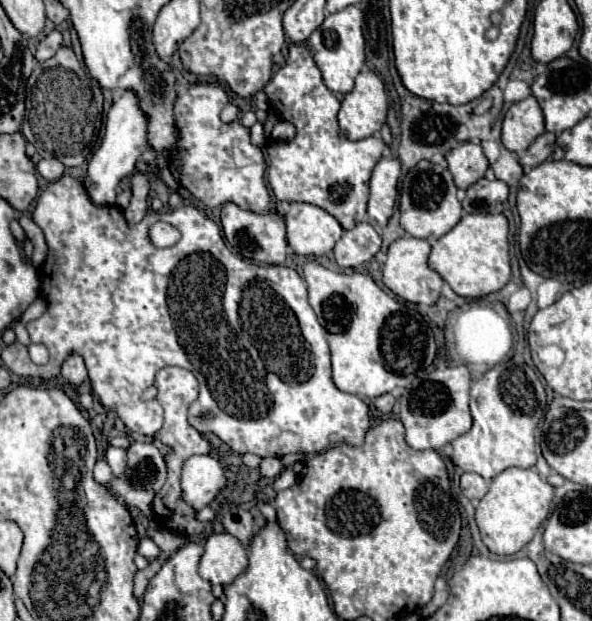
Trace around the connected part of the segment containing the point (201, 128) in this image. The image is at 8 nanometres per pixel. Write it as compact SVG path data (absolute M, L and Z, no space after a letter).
M199 84L177 98L173 114L179 128L179 142L173 156L181 162L181 184L211 208L235 202L243 210L269 214L273 206L263 180L263 152L259 146L251 144L249 128L239 122L221 122L221 110L227 104L229 98L219 84Z

